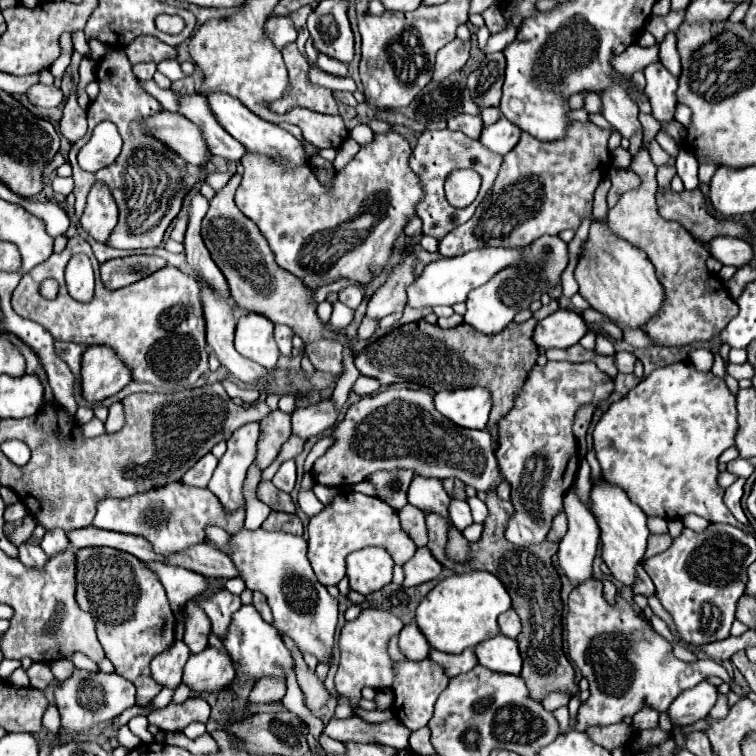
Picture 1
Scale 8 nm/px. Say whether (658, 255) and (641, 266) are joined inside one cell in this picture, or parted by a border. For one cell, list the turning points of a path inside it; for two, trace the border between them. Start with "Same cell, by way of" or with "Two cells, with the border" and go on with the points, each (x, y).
Two cells, with the border (616, 236), (646, 253), (648, 260), (654, 265), (658, 280), (660, 280), (665, 288), (666, 298)

